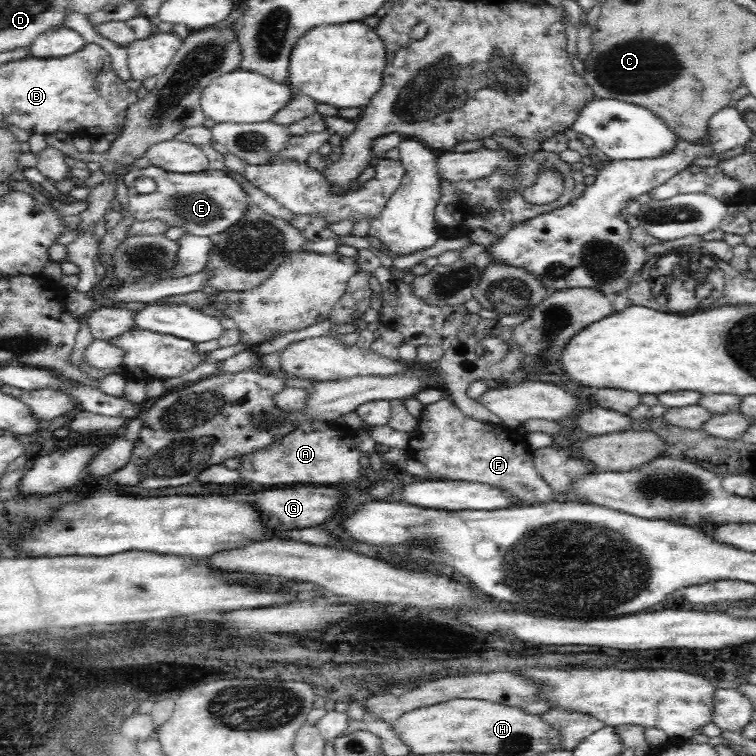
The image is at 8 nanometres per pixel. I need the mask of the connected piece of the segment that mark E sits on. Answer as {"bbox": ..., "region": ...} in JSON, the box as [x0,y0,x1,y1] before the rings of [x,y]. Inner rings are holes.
{"bbox":[122,165,251,237],"region":[[[154,165],[141,169],[131,166],[122,178],[128,188],[129,212],[136,216],[136,221],[159,219],[166,226],[186,228],[186,232],[201,237],[213,237],[238,224],[251,202],[242,185],[222,170],[180,174]],[[140,176],[152,178],[156,182],[156,190],[151,194],[138,193],[134,181]]]}

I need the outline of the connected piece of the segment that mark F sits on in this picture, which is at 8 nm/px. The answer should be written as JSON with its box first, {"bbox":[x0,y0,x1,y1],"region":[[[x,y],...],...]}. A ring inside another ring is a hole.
{"bbox":[407,395,553,506],"region":[[[446,395],[432,406],[419,408],[417,415],[419,422],[411,433],[407,455],[418,460],[432,479],[487,485],[518,506],[541,505],[553,500],[553,489],[535,468],[535,450],[528,445],[526,432],[472,418]]]}

